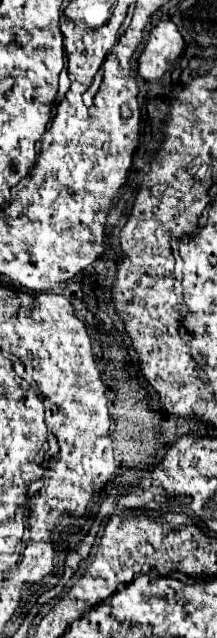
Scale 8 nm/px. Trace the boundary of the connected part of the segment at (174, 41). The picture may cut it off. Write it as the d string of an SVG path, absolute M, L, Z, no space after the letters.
M159 22L139 56L137 74L143 80L159 80L183 50L183 38L173 22Z

